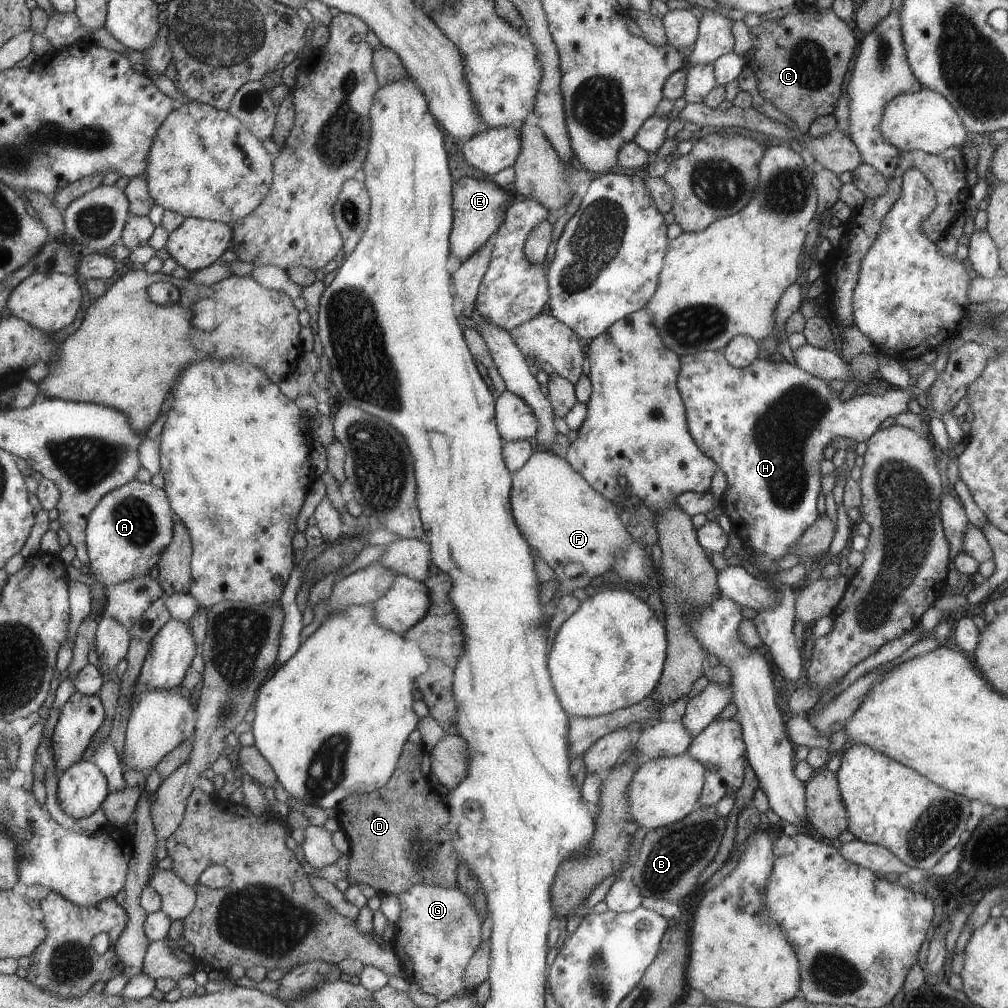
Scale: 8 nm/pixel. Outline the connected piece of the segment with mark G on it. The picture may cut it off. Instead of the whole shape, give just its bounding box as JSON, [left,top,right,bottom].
[391,883,481,1003]

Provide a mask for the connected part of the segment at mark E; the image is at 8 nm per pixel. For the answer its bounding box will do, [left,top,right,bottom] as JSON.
[451,177,506,261]

